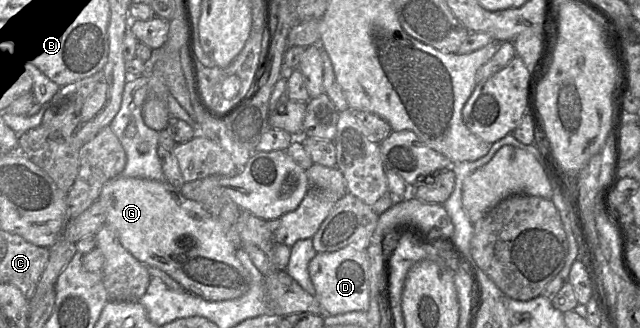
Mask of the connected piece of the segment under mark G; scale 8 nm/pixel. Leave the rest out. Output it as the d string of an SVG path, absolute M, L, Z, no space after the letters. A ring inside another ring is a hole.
M119 175L103 185L98 201L105 209L105 224L115 231L121 245L141 263L167 273L186 292L208 301L225 301L237 299L248 290L250 275L236 257L236 248L227 239L221 224L199 203L186 199L166 180Z

